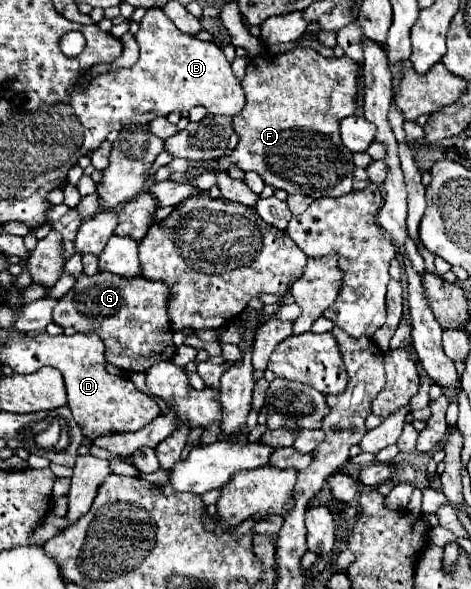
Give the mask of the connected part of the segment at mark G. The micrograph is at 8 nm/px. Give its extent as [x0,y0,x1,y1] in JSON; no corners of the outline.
[54,271,176,371]

